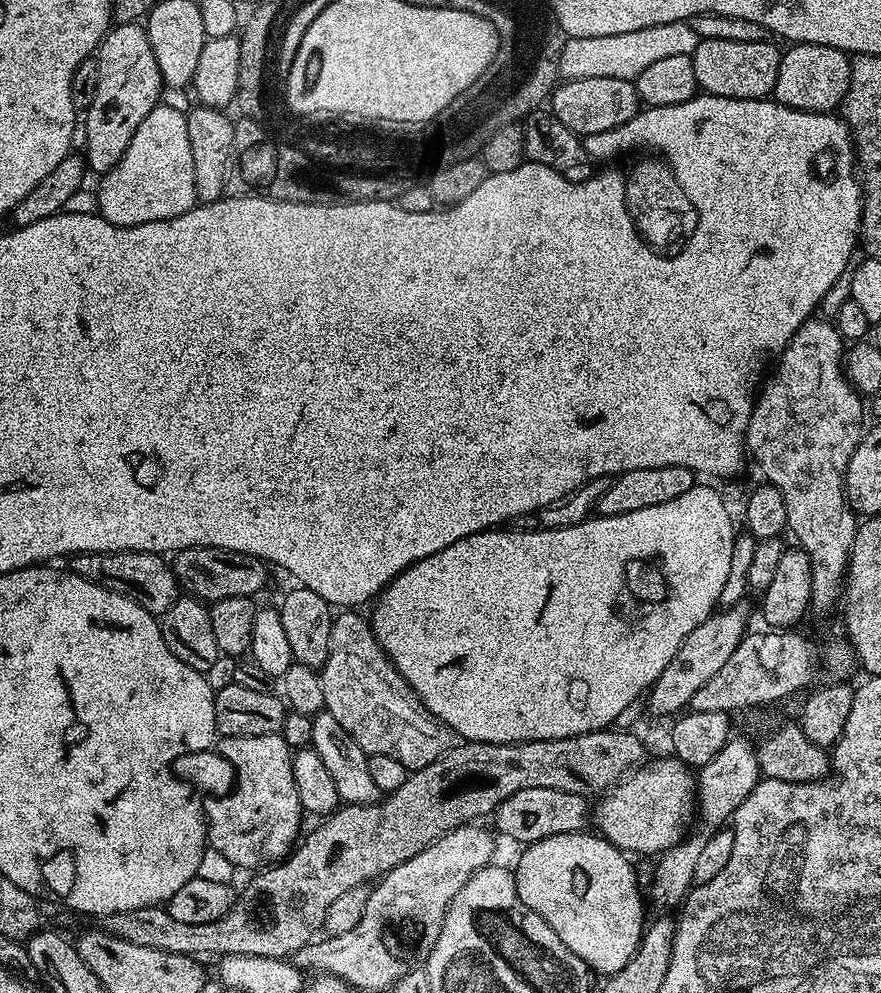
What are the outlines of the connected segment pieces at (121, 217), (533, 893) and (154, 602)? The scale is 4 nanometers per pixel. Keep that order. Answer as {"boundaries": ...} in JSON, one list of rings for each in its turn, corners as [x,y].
{"boundaries":[[[[163,102],[156,105],[146,118],[142,118],[142,126],[134,130],[134,138],[130,138],[130,146],[126,146],[126,154],[109,172],[103,173],[100,189],[96,192],[95,203],[99,215],[114,226],[138,226],[146,222],[172,220],[178,214],[186,214],[195,208],[198,201],[194,190],[194,154],[190,154],[190,134],[188,133],[188,117],[179,108],[171,108]]],[[[591,831],[554,834],[527,845],[514,867],[518,898],[548,923],[550,930],[593,973],[613,976],[634,954],[644,936],[641,885],[629,857]]],[[[78,552],[70,560],[70,571],[130,598],[142,610],[157,618],[163,616],[181,595],[173,565],[159,552]]]]}

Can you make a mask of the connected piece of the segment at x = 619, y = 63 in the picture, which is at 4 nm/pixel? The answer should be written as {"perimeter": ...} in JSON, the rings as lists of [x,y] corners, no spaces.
{"perimeter":[[[685,21],[670,22],[650,26],[642,30],[634,30],[630,34],[606,34],[606,38],[569,38],[562,50],[560,59],[560,74],[564,80],[577,80],[578,78],[622,78],[623,80],[635,81],[646,66],[660,61],[661,58],[670,58],[674,54],[686,54],[691,56],[694,49],[700,44],[700,37],[694,34],[694,30]]]}

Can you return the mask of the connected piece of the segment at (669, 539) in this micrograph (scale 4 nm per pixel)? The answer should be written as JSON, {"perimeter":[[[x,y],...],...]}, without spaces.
{"perimeter":[[[703,482],[693,484],[690,490],[686,490],[686,494],[672,499],[671,502],[662,502],[662,506],[646,506],[646,510],[630,510],[626,514],[618,514],[617,516],[601,516],[596,514],[582,521],[581,524],[566,526],[565,528],[539,527],[535,532],[521,532],[519,530],[513,530],[513,532],[500,531],[504,530],[475,532],[458,542],[454,542],[450,546],[446,546],[446,550],[438,550],[438,554],[430,554],[430,558],[422,558],[418,562],[414,562],[406,570],[399,572],[384,587],[384,591],[376,597],[374,603],[371,605],[371,608],[373,607],[372,616],[370,615],[372,633],[378,638],[378,642],[382,646],[384,653],[392,660],[392,665],[396,667],[398,674],[402,674],[402,678],[406,678],[406,682],[412,687],[414,694],[418,694],[418,698],[426,706],[426,710],[430,710],[430,714],[434,714],[447,728],[451,728],[461,741],[474,744],[517,744],[523,740],[557,740],[558,738],[581,736],[587,732],[602,732],[609,726],[615,725],[612,723],[639,696],[641,699],[647,693],[648,689],[652,687],[653,682],[660,677],[662,670],[666,670],[666,666],[670,666],[670,658],[674,658],[674,654],[678,654],[678,646],[682,646],[682,642],[686,642],[686,634],[690,634],[690,630],[694,630],[694,626],[702,626],[702,622],[706,622],[706,618],[717,611],[720,604],[722,586],[726,586],[726,578],[730,578],[730,558],[734,558],[734,542],[738,535],[737,529],[732,529],[732,516],[728,513],[728,508],[724,505],[723,498],[710,485],[703,484]]]}

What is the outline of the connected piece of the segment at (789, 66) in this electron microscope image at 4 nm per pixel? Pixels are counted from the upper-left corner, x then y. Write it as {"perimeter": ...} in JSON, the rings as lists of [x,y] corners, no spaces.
{"perimeter":[[[792,44],[789,49],[789,52],[785,51],[780,58],[778,82],[772,91],[774,99],[794,110],[835,113],[844,103],[846,90],[850,90],[852,62],[849,53],[838,50],[834,46],[818,46],[817,44]]]}

